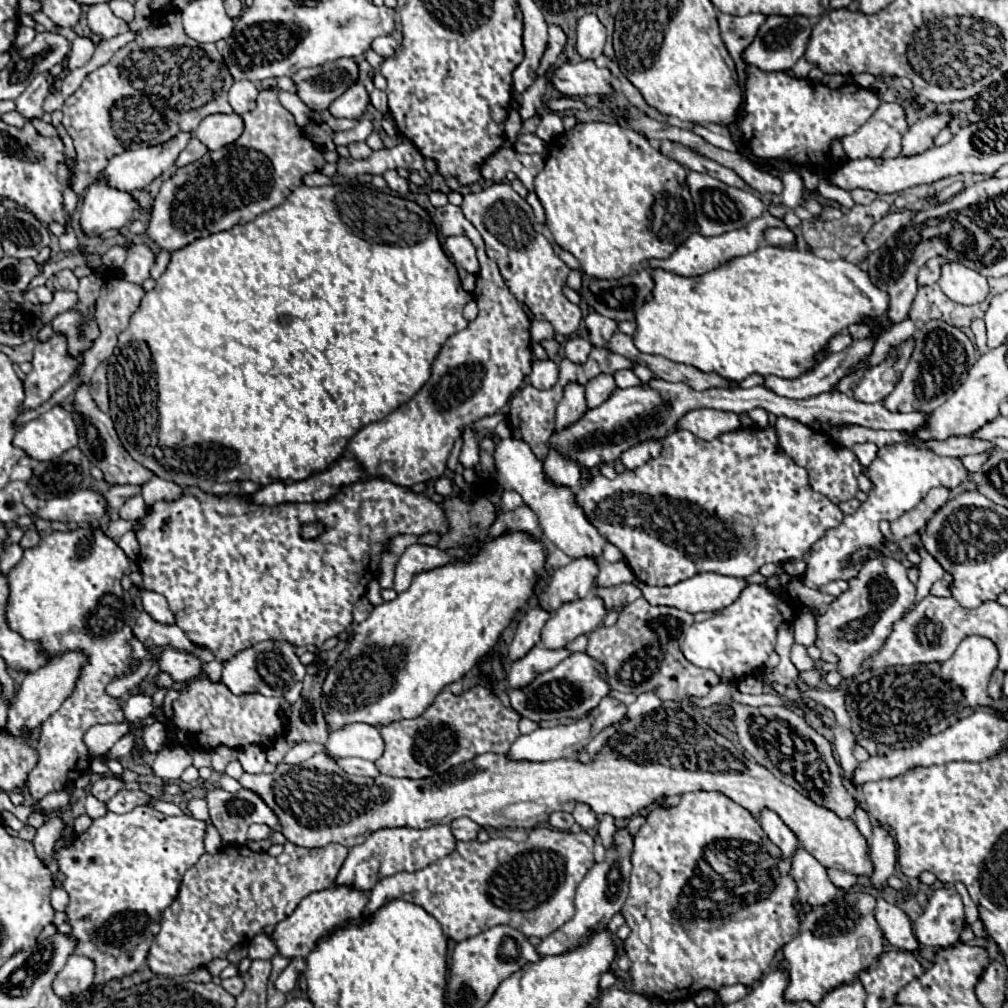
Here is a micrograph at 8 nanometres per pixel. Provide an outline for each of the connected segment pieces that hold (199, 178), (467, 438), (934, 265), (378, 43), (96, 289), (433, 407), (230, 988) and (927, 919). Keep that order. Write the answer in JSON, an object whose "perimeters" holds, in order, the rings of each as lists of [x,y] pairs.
{"perimeters":[[[[262,90],[256,100],[256,108],[252,112],[246,112],[244,116],[244,132],[242,136],[216,150],[208,152],[200,160],[178,168],[172,178],[168,178],[162,186],[158,196],[154,198],[150,222],[146,228],[148,238],[160,246],[166,252],[180,250],[186,244],[194,242],[196,238],[204,238],[222,230],[230,230],[236,224],[246,224],[254,220],[258,214],[268,212],[276,206],[280,206],[286,200],[286,190],[294,190],[302,184],[302,176],[310,172],[322,170],[326,164],[320,148],[316,148],[296,126],[294,116],[278,102],[278,94],[274,90]]],[[[472,428],[464,430],[464,446],[460,452],[460,464],[464,468],[474,468],[478,464],[478,438]]],[[[936,256],[932,260],[928,260],[920,270],[918,270],[918,284],[920,286],[926,286],[926,284],[934,284],[938,282],[940,278],[940,266],[944,264],[946,260],[942,256]]],[[[380,36],[380,38],[376,38],[376,40],[372,42],[372,50],[374,50],[378,56],[382,56],[382,58],[394,56],[396,48],[398,48],[398,42],[396,42],[392,36]]],[[[98,276],[80,278],[80,288],[76,290],[78,302],[74,308],[62,312],[52,320],[52,328],[56,334],[66,338],[66,346],[74,358],[78,358],[82,366],[82,356],[88,348],[92,348],[100,330],[96,324],[96,300],[100,296],[102,280]]],[[[440,206],[436,208],[436,218],[440,220],[440,232],[444,236],[464,234],[476,246],[480,272],[476,274],[476,290],[472,294],[478,304],[478,318],[444,342],[432,364],[428,382],[410,402],[396,408],[382,422],[364,426],[346,444],[346,454],[362,466],[364,476],[384,476],[406,488],[416,482],[438,480],[446,470],[446,460],[462,428],[502,410],[510,396],[524,384],[532,364],[530,320],[504,284],[496,262],[486,256],[482,236],[474,224],[466,220],[460,206]]],[[[240,976],[226,978],[226,980],[222,980],[222,988],[224,988],[226,992],[230,992],[232,996],[238,996],[238,994],[244,990],[244,982],[242,982]]],[[[940,888],[928,900],[926,910],[914,922],[914,934],[920,944],[946,948],[960,940],[964,930],[964,906],[954,888]]]]}

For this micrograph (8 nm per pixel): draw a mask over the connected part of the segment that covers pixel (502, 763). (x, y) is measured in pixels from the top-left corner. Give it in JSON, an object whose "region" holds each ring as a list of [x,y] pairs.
{"region":[[[666,702],[666,704],[662,704],[658,710],[654,710],[654,712],[650,712],[650,714],[646,714],[646,716],[640,716],[640,720],[636,718],[636,720],[626,720],[620,728],[618,728],[618,732],[612,736],[612,738],[608,738],[608,742],[606,742],[606,746],[602,748],[602,750],[598,750],[596,752],[596,756],[588,762],[588,764],[582,764],[582,762],[578,762],[578,760],[574,760],[574,758],[560,758],[560,760],[550,760],[550,762],[514,762],[514,760],[510,760],[510,758],[506,758],[506,754],[494,754],[494,752],[488,752],[488,754],[480,754],[478,758],[474,758],[474,760],[470,760],[470,762],[464,762],[462,766],[456,766],[456,770],[448,770],[446,774],[442,774],[442,776],[436,776],[436,778],[422,778],[422,780],[410,780],[410,778],[392,778],[392,776],[378,776],[378,778],[362,778],[362,776],[350,776],[350,774],[346,774],[342,768],[338,768],[336,764],[334,764],[334,760],[332,760],[332,756],[328,754],[328,752],[322,752],[322,754],[316,754],[316,756],[312,756],[310,760],[306,760],[304,764],[296,764],[296,766],[290,766],[290,764],[278,764],[278,768],[276,768],[276,772],[272,772],[272,774],[242,774],[242,778],[238,780],[244,788],[248,788],[248,790],[252,790],[252,792],[256,792],[276,814],[278,814],[278,818],[280,818],[280,824],[284,826],[284,836],[286,836],[286,840],[288,842],[292,842],[292,844],[296,844],[296,846],[304,846],[304,848],[320,848],[320,846],[326,846],[326,844],[332,844],[332,842],[338,842],[338,844],[342,844],[342,846],[346,846],[346,848],[352,848],[352,846],[356,846],[356,844],[362,844],[372,832],[376,832],[376,830],[380,830],[380,828],[398,828],[398,826],[410,826],[410,828],[430,828],[430,826],[436,826],[436,824],[450,824],[452,820],[456,820],[456,818],[460,818],[460,816],[466,816],[466,818],[470,818],[470,820],[474,820],[476,824],[480,824],[482,828],[486,828],[486,826],[490,826],[490,828],[534,828],[534,826],[542,826],[542,824],[546,824],[548,822],[548,816],[552,814],[552,812],[556,812],[556,810],[564,810],[564,812],[572,812],[574,810],[574,806],[576,806],[576,802],[584,802],[584,804],[588,804],[598,816],[602,816],[602,814],[610,814],[610,816],[614,816],[614,818],[630,818],[630,816],[634,816],[636,812],[640,812],[642,808],[646,808],[646,806],[650,806],[658,796],[674,796],[674,794],[686,794],[686,792],[694,792],[694,790],[718,790],[718,792],[722,792],[722,794],[726,794],[728,798],[732,798],[734,802],[738,802],[740,806],[744,806],[744,808],[748,808],[750,810],[750,814],[752,816],[758,816],[758,812],[762,810],[762,808],[770,808],[770,810],[774,810],[782,820],[784,820],[784,824],[796,834],[796,838],[800,840],[800,844],[822,864],[822,866],[826,866],[826,868],[838,868],[838,870],[844,870],[844,872],[850,872],[850,874],[854,874],[854,876],[866,876],[866,878],[870,878],[872,876],[872,872],[874,872],[874,866],[872,866],[872,860],[870,860],[870,856],[868,856],[868,844],[866,844],[866,838],[860,834],[860,830],[856,828],[856,822],[852,820],[852,818],[838,818],[838,814],[834,814],[832,810],[826,810],[824,806],[818,806],[818,804],[814,804],[814,802],[810,802],[810,798],[806,798],[806,796],[802,796],[802,794],[798,794],[794,788],[790,788],[790,786],[786,786],[782,780],[778,780],[772,772],[768,772],[764,766],[760,766],[758,762],[754,762],[754,760],[744,760],[744,754],[728,740],[728,738],[724,738],[724,736],[720,736],[718,732],[714,732],[706,722],[704,722],[704,718],[702,718],[702,714],[698,712],[698,710],[694,710],[694,708],[690,708],[690,706],[686,706],[684,702]]]}

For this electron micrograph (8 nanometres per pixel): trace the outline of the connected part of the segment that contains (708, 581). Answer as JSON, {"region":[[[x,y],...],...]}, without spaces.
{"region":[[[696,574],[688,580],[682,580],[674,586],[664,586],[664,588],[650,588],[650,586],[644,586],[644,598],[650,602],[650,604],[656,604],[656,606],[674,606],[678,610],[686,610],[690,614],[696,614],[696,612],[716,612],[716,610],[722,610],[726,606],[730,606],[730,602],[734,602],[738,598],[738,594],[746,588],[746,580],[744,578],[732,578],[732,576],[720,576],[720,574]]]}

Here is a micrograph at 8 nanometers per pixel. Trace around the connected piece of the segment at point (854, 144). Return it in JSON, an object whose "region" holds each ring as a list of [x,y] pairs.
{"region":[[[880,104],[878,110],[850,136],[842,138],[848,158],[898,158],[900,140],[908,130],[900,104]]]}

